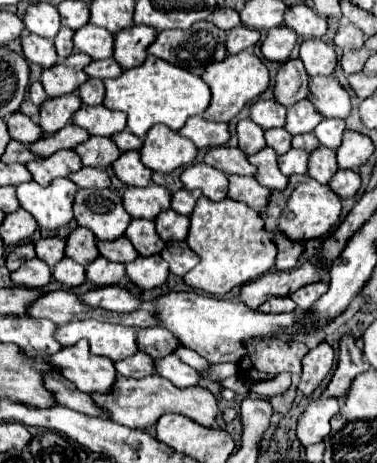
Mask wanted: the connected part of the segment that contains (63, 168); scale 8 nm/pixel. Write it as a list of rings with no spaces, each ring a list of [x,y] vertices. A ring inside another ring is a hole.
[[[62,150],[56,152],[56,156],[48,156],[44,160],[36,160],[26,166],[38,184],[48,186],[58,176],[68,176],[72,172],[78,172],[82,168],[82,162],[74,150]]]

